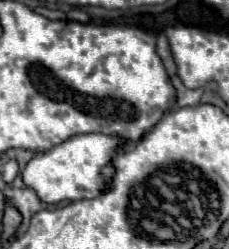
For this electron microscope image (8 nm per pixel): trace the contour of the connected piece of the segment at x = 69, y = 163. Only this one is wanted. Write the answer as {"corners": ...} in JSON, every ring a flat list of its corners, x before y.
{"corners":[[88,133,76,135,56,145,50,151,36,153,28,165,24,167,24,183,26,187,34,189,40,201,44,203,60,203,60,201,78,201,78,199,94,199,104,187,110,185,112,169,110,159,116,153,116,147,122,143,122,137,102,135,102,133]]}

